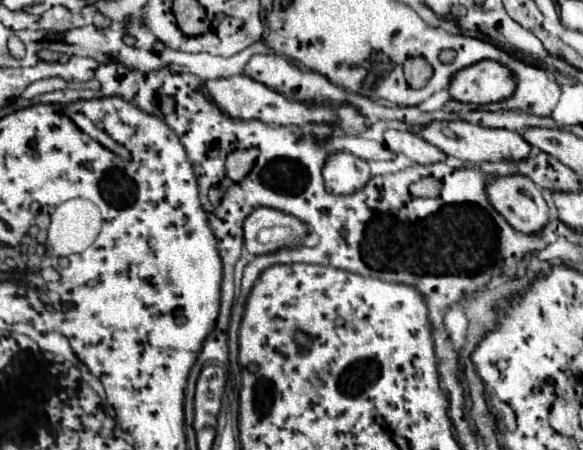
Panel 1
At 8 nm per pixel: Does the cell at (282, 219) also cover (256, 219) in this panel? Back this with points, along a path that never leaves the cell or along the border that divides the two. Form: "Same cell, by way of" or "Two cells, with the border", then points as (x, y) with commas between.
Same cell, by way of (269, 217)

